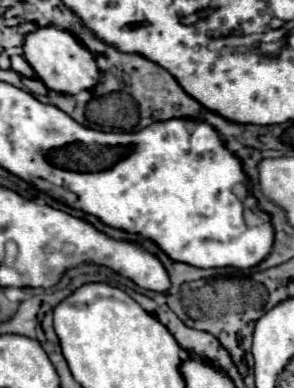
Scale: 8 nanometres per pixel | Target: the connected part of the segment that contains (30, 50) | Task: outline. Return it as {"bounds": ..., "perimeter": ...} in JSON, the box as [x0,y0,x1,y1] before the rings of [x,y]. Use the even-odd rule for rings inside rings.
{"bounds":[24,25,100,95],"perimeter":[[[54,25],[38,27],[34,33],[26,35],[26,39],[24,39],[24,59],[32,65],[38,79],[50,91],[76,95],[82,89],[92,89],[100,79],[100,71],[98,71],[98,65],[96,65],[92,53],[70,31],[58,29]]]}

